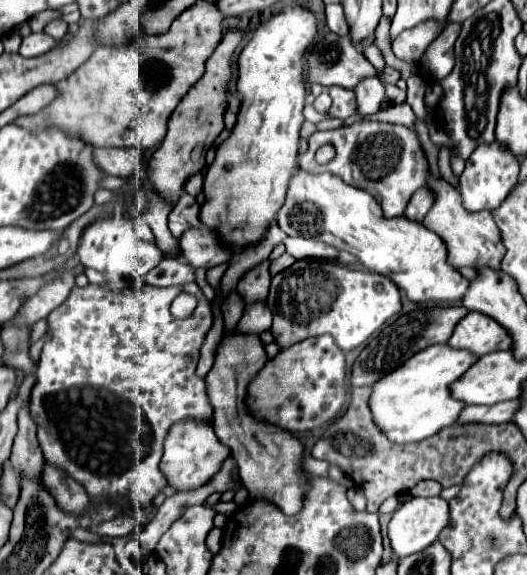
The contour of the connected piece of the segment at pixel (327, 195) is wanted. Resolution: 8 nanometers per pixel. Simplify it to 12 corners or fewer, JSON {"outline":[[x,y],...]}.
{"outline":[[298,169],[278,227],[352,253],[410,301],[468,279],[438,235],[368,191]]}

